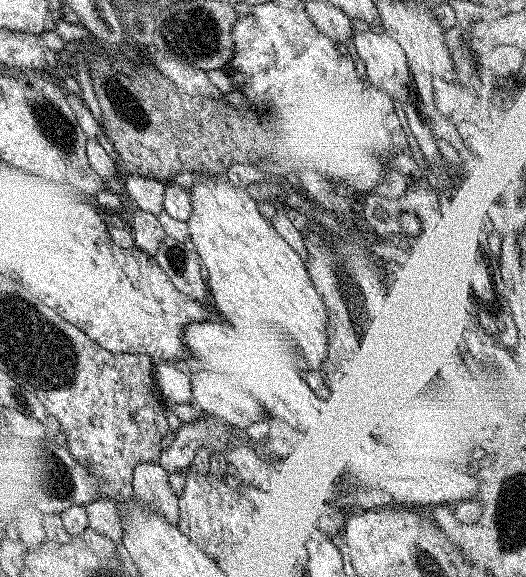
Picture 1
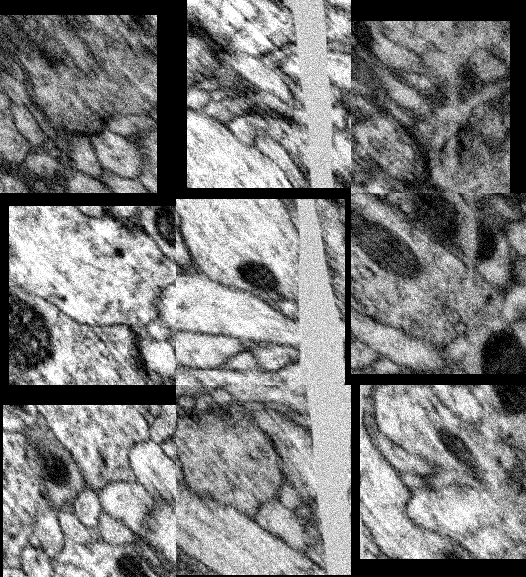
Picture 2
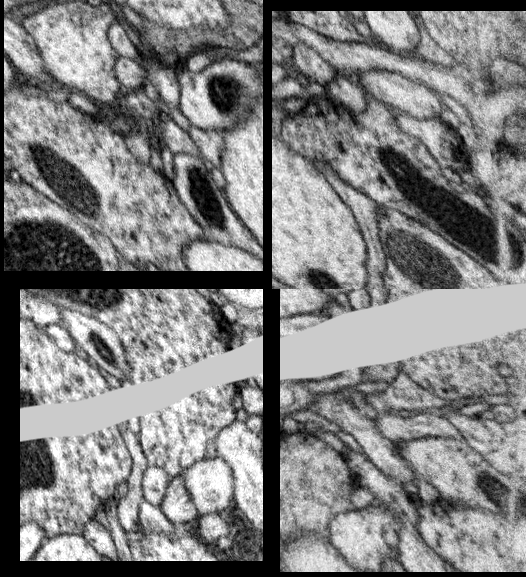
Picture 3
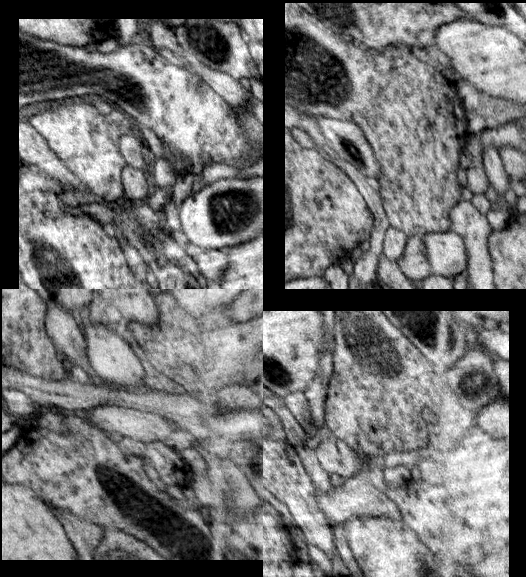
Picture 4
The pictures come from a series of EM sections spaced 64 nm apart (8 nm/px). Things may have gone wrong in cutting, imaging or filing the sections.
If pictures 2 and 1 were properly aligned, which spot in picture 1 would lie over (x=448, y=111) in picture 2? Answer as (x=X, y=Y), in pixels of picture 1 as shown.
(x=506, y=213)

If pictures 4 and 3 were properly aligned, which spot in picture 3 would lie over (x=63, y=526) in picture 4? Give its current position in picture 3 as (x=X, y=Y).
(x=351, y=210)

